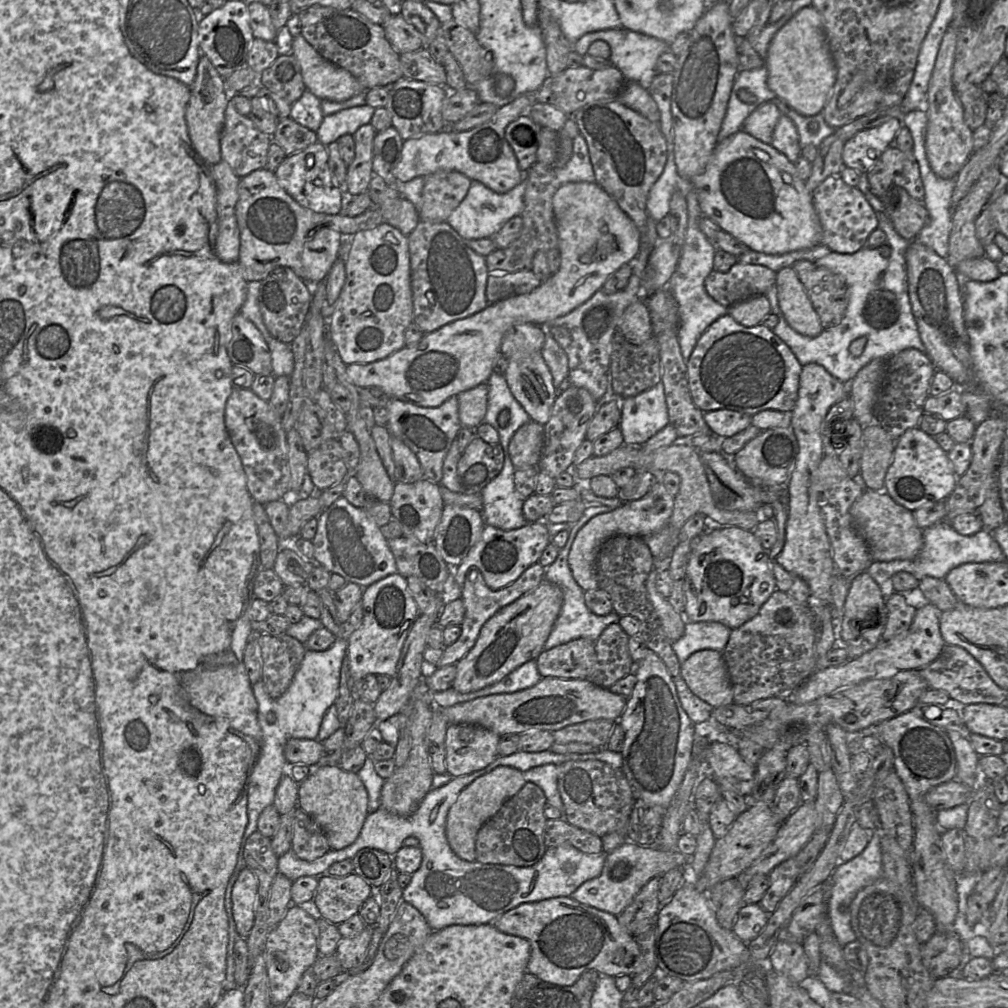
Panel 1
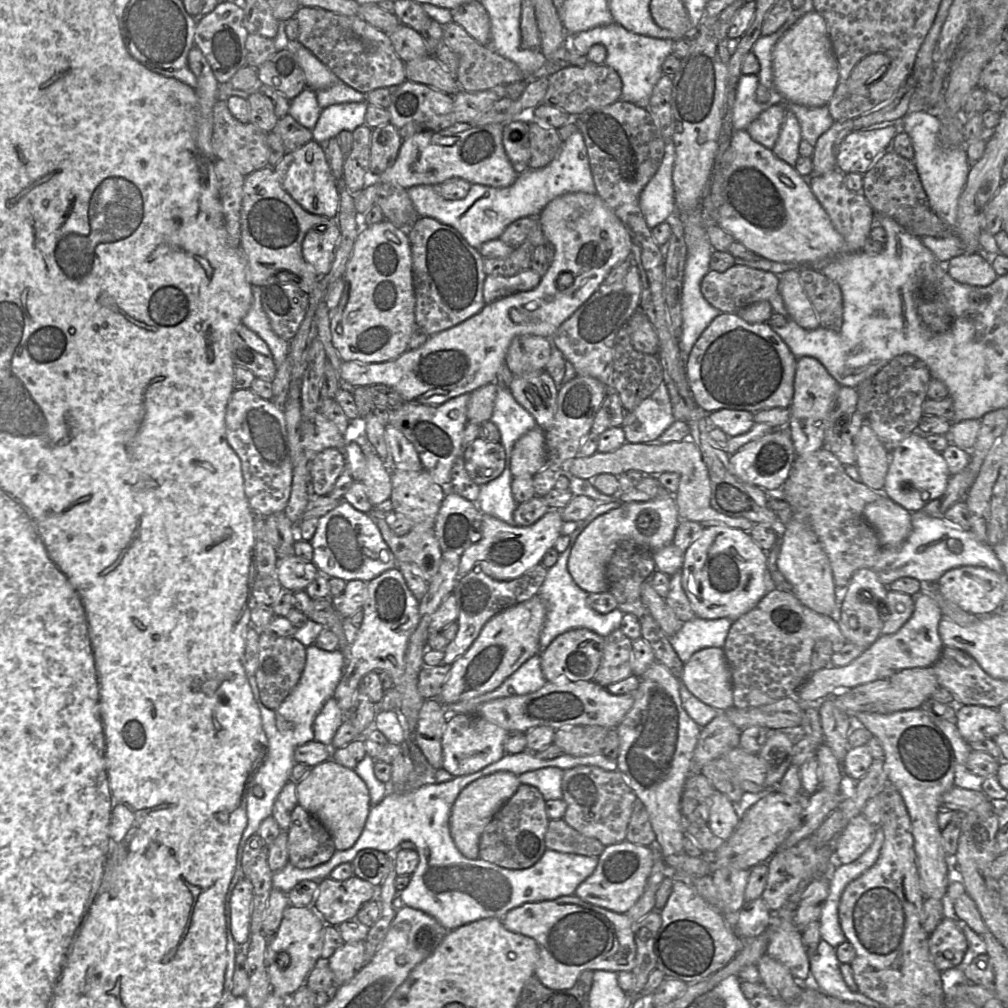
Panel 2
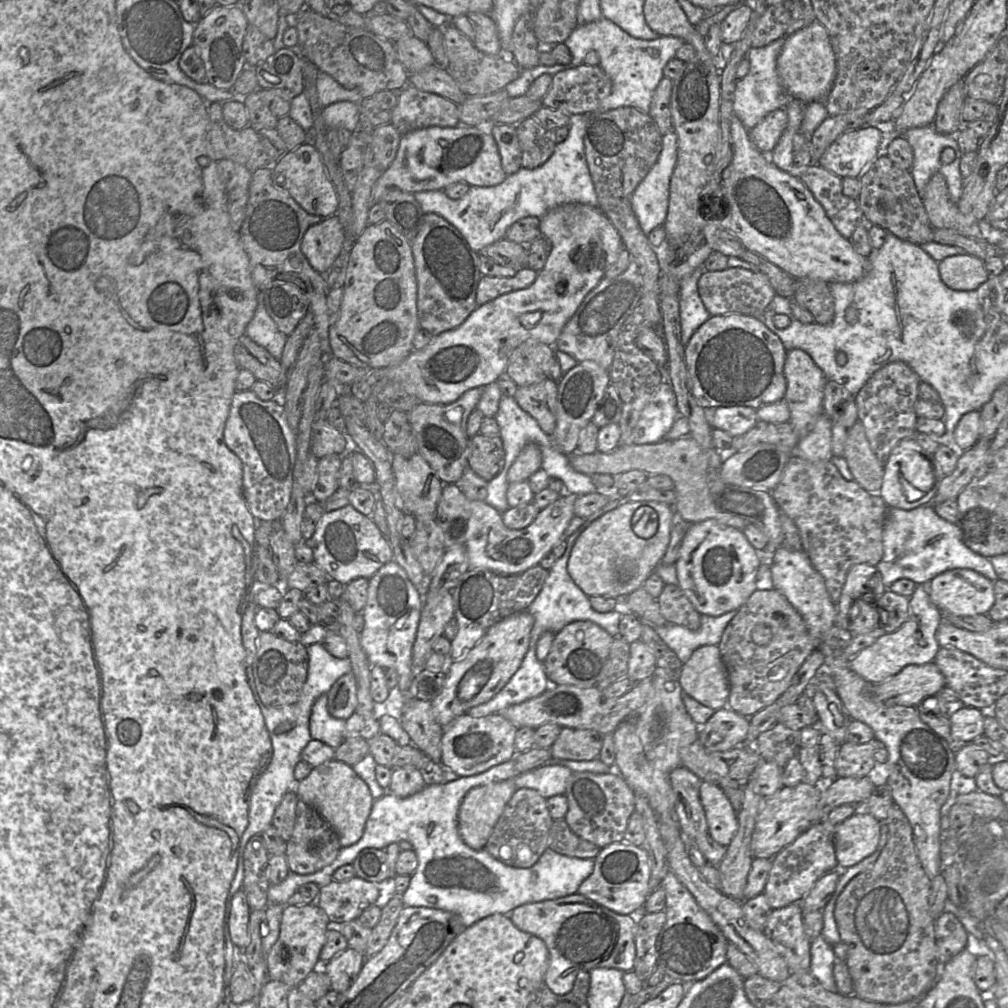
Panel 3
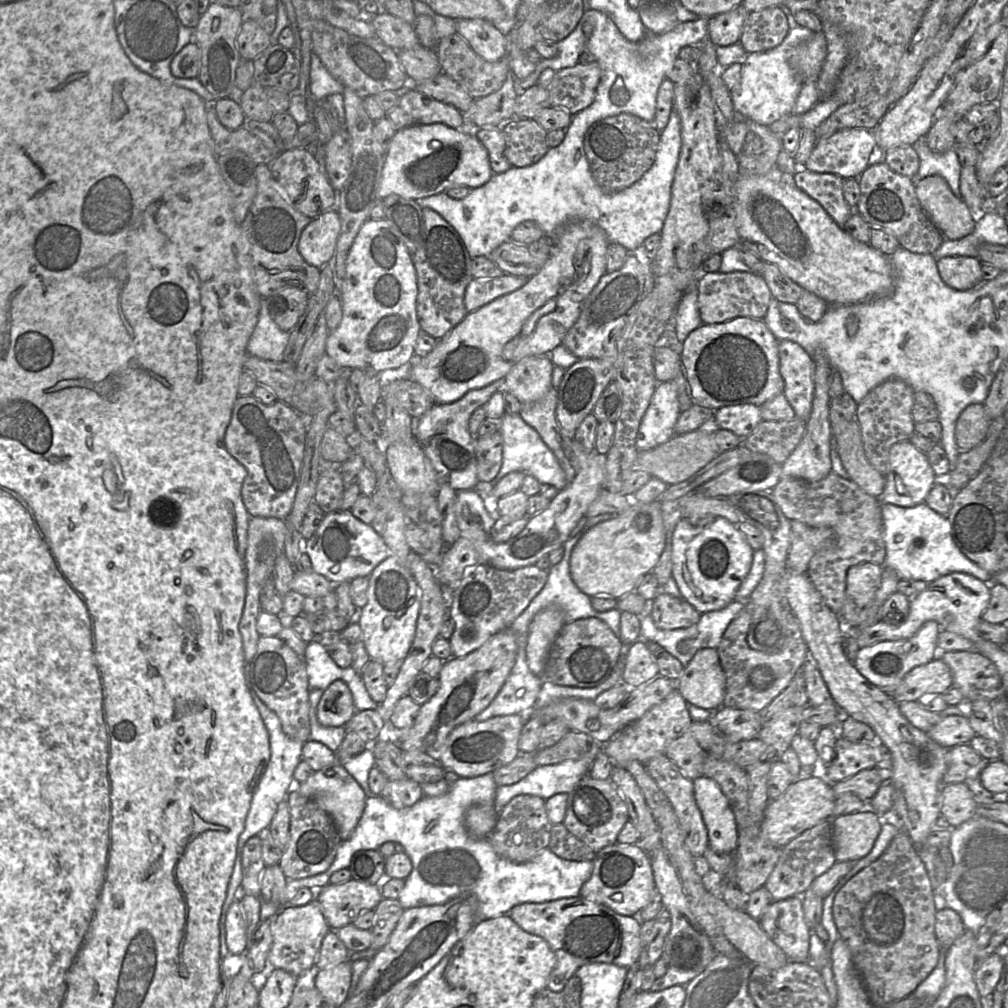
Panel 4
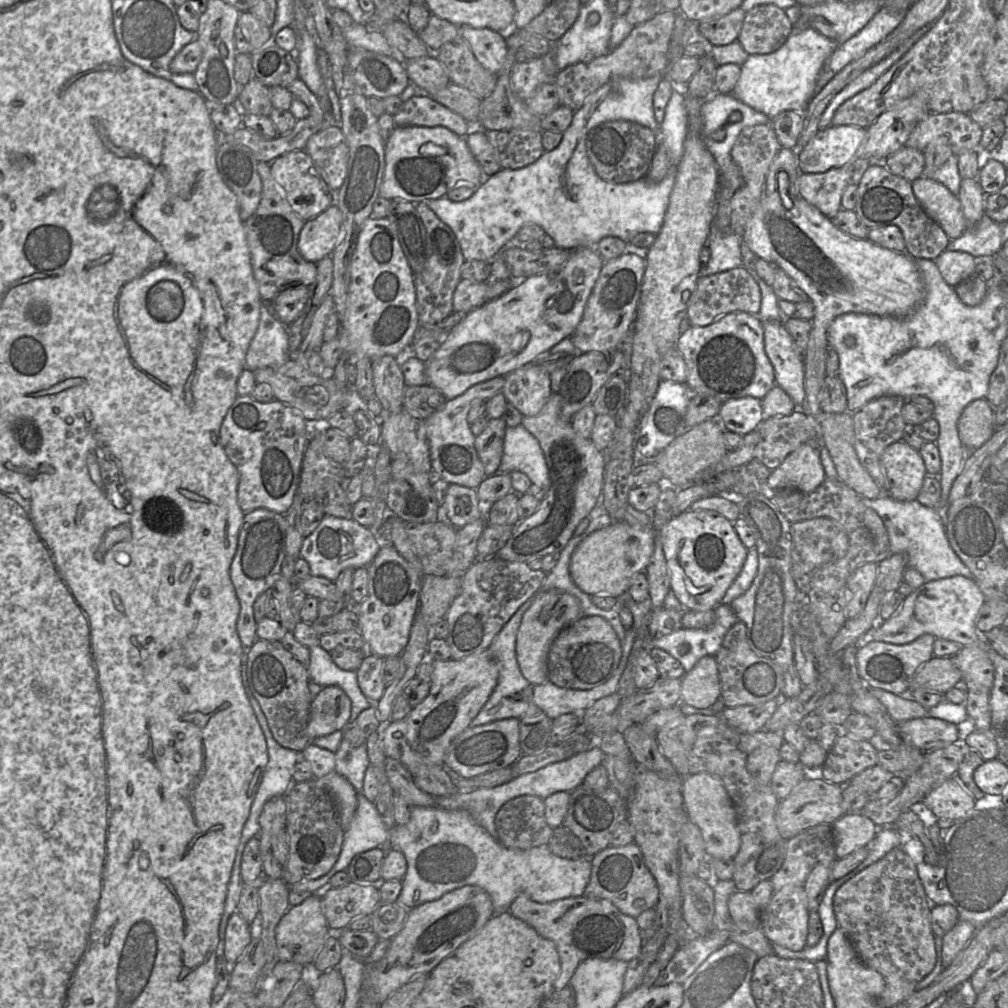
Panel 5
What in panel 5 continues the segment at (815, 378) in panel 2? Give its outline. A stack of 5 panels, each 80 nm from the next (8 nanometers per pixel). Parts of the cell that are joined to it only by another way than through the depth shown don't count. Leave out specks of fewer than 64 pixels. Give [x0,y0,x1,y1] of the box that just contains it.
[762,321,805,408]

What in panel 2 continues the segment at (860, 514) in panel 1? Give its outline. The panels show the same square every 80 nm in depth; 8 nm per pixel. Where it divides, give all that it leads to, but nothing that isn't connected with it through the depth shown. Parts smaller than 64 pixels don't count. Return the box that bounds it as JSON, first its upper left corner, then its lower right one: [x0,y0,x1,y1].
[863,494,911,548]

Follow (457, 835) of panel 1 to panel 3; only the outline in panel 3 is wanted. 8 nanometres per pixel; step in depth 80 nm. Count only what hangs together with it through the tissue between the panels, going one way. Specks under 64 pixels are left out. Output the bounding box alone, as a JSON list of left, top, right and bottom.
[458,779,516,850]

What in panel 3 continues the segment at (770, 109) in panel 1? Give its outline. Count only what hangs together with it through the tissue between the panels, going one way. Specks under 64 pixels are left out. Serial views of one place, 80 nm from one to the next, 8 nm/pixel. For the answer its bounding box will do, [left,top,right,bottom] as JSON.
[749,109,787,153]

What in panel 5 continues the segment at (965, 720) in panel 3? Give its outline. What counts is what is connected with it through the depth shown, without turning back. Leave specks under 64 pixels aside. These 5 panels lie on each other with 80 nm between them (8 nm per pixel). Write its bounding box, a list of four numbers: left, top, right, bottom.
[898,718,961,751]

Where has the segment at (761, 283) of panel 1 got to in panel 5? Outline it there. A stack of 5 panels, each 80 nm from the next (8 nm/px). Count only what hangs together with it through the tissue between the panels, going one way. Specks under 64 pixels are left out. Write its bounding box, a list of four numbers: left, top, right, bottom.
[686,267,760,326]

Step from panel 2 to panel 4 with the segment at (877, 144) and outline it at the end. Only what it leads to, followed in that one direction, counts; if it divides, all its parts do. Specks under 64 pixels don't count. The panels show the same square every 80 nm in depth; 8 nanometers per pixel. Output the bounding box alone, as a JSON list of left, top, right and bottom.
[802,128,877,179]

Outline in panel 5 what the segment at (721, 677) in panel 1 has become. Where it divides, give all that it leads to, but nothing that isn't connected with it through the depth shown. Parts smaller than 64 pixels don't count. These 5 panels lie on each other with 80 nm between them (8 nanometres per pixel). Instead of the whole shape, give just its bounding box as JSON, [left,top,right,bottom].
[681,656,721,709]

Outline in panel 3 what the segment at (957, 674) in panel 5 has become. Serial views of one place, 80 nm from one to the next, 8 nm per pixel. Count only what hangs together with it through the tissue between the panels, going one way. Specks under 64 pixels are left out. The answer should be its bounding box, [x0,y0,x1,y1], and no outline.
[874,662,946,707]

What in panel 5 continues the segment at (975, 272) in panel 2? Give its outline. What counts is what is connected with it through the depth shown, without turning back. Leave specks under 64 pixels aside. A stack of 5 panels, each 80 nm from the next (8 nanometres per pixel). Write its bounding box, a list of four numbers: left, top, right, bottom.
[935,249,977,287]

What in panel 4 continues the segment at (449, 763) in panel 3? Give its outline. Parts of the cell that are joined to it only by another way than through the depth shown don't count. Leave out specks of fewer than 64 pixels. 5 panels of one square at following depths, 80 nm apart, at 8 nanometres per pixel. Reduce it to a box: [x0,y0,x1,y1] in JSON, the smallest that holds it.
[440,715,527,778]

